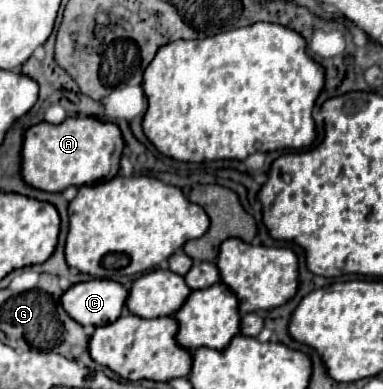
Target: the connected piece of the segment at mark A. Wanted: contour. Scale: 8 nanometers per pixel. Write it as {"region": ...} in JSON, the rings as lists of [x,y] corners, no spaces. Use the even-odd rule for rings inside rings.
{"region":[[[65,118],[53,126],[47,122],[27,128],[21,148],[23,180],[45,192],[61,192],[67,186],[85,186],[117,176],[123,138],[117,124],[99,122],[97,118]]]}

